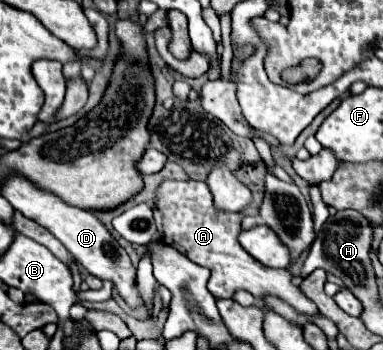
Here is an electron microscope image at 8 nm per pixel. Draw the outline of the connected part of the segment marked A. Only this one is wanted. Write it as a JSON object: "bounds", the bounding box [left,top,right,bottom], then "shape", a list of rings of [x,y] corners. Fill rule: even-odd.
{"bounds":[153,181,319,317],"shape":[[[163,181],[157,189],[153,203],[155,223],[161,241],[177,247],[193,263],[207,267],[211,271],[207,289],[215,297],[233,297],[235,291],[245,289],[261,301],[267,295],[279,297],[289,303],[303,317],[317,317],[319,309],[301,293],[301,287],[293,283],[289,269],[271,269],[257,259],[253,259],[237,241],[241,233],[241,215],[239,213],[221,213],[213,207],[213,195],[203,181]]]}

